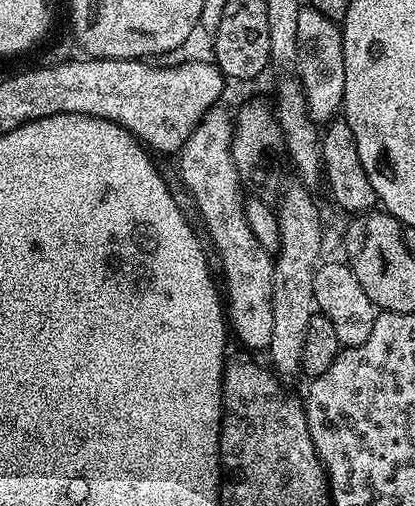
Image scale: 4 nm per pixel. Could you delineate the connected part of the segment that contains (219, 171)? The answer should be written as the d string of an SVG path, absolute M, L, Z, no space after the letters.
M217 105L211 111L208 111L207 114L204 115L204 118L201 120L199 126L192 131L191 135L188 136L187 142L181 148L180 153L178 155L179 159L179 168L181 170L181 178L183 180L182 185L188 189L190 195L192 196L195 205L198 211L198 217L200 223L205 223L205 232L204 235L207 237L209 235L208 243L211 245L213 243L213 248L217 251L217 256L221 259L221 276L220 279L223 281L223 296L227 301L227 324L231 329L232 335L233 332L238 336L239 339L242 340L243 343L246 344L249 348L261 348L261 350L268 349L269 343L271 342L271 325L275 323L275 321L271 318L271 290L273 289L273 262L274 257L261 245L259 241L255 238L255 234L251 234L251 226L247 222L247 218L245 217L245 209L243 207L245 196L241 194L241 187L243 187L243 182L238 174L237 167L234 164L233 155L230 152L230 146L233 144L233 130L235 127L234 117L230 116L230 114L223 109L222 105Z

